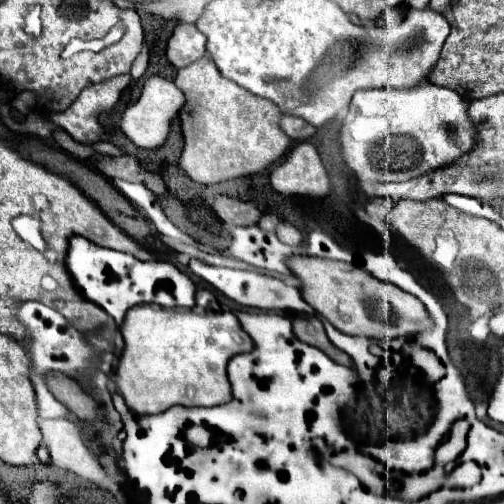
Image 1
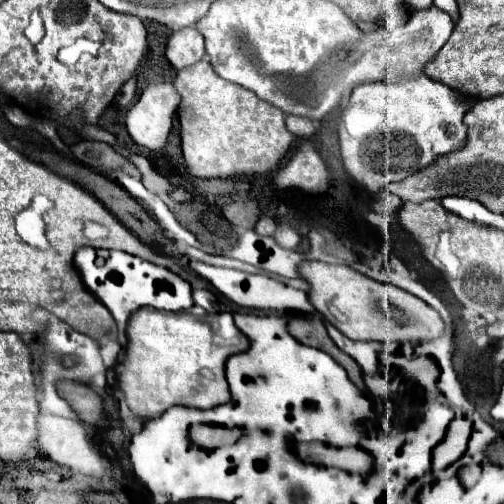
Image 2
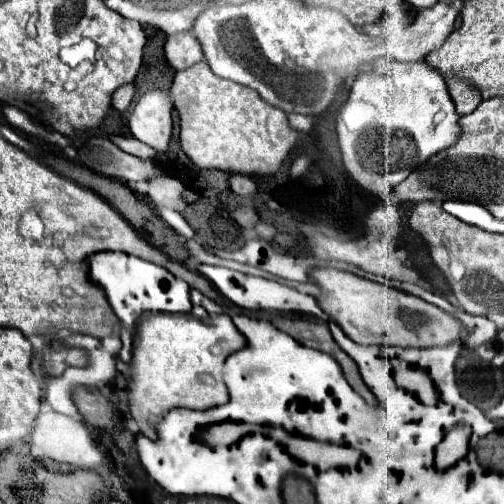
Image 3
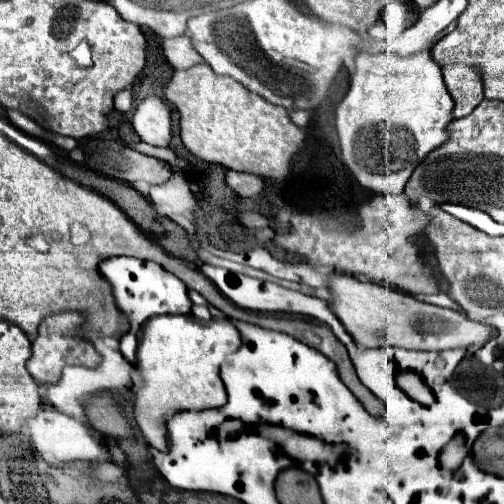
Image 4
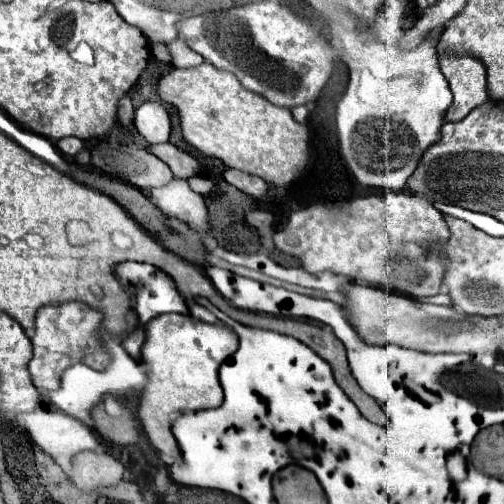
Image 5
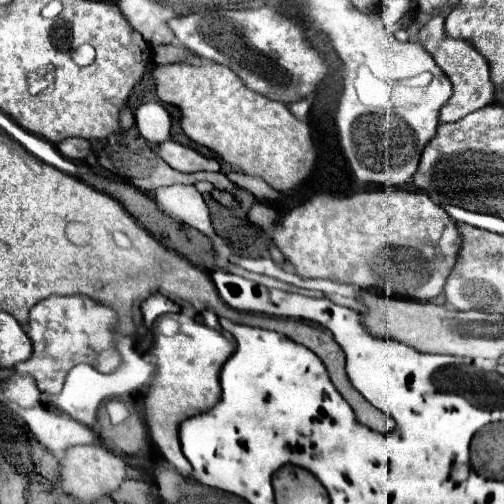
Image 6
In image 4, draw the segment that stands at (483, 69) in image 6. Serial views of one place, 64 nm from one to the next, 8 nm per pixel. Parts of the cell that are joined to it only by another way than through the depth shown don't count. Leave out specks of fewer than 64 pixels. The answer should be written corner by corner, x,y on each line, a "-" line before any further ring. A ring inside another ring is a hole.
448,64
442,68
446,88
454,98
454,118
468,116
482,100
482,82
474,68
466,64

